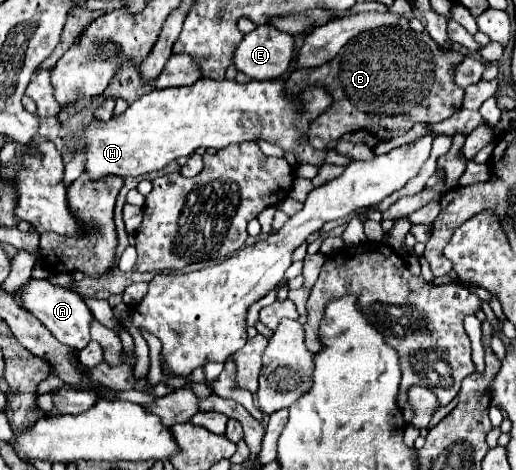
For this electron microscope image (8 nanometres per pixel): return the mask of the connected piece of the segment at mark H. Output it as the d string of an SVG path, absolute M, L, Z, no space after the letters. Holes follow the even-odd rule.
M198 79L194 85L188 87L170 87L170 89L152 89L150 93L142 95L134 103L128 105L128 109L120 115L114 115L110 121L92 121L84 129L76 131L66 139L66 145L72 153L86 153L84 161L84 173L90 177L90 181L100 181L108 175L118 177L140 177L146 173L154 173L164 169L168 163L188 157L194 153L196 147L214 147L222 149L230 143L240 141L256 141L266 139L282 149L294 151L300 137L306 137L308 123L316 113L322 113L332 99L324 89L304 89L304 93L292 101L290 97L284 97L284 81L250 81L246 85L240 85L236 81L212 81L212 79ZM302 105L302 113L296 111L296 107Z

